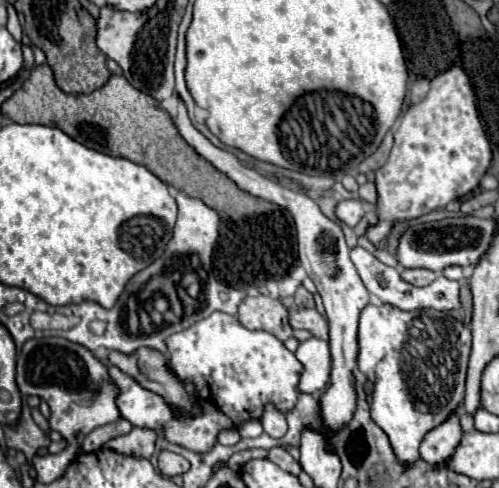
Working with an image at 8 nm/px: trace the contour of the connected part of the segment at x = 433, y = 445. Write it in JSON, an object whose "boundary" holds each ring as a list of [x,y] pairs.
{"boundary":[[[450,416],[444,424],[430,430],[426,434],[426,438],[422,440],[422,446],[420,446],[422,460],[432,466],[440,466],[440,464],[448,462],[460,442],[460,438],[462,438],[462,428],[458,422],[458,416]]]}

